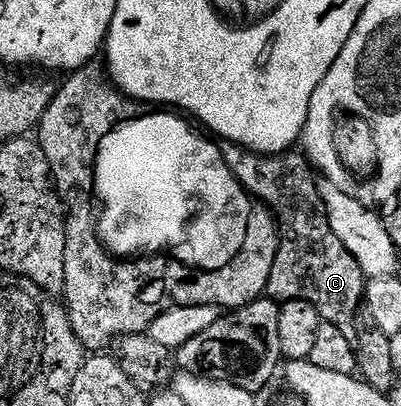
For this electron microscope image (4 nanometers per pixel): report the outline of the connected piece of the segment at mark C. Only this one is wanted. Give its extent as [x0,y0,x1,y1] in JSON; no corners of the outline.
[218,140,365,342]

